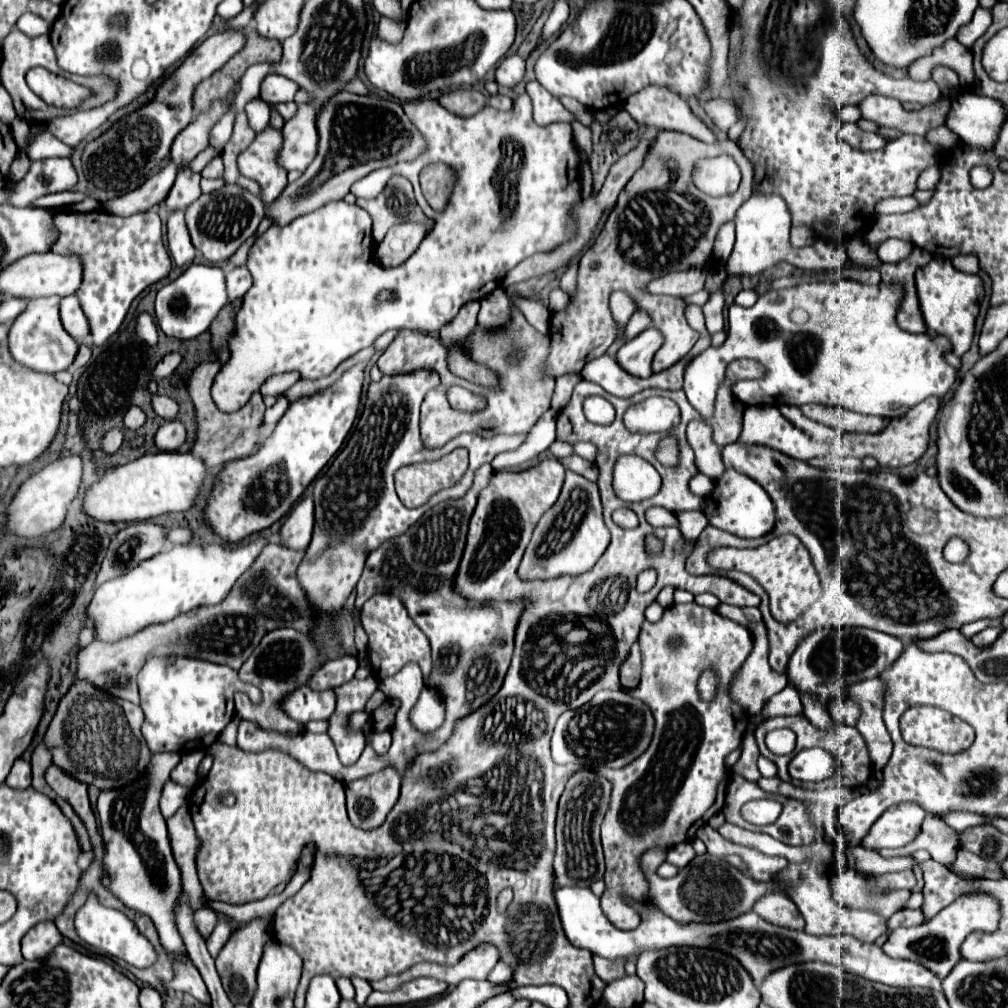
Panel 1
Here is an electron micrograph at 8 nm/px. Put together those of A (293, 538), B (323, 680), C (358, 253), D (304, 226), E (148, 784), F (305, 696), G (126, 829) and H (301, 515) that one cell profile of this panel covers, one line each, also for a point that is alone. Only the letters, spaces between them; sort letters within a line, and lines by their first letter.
A H
B
C D
E G
F

